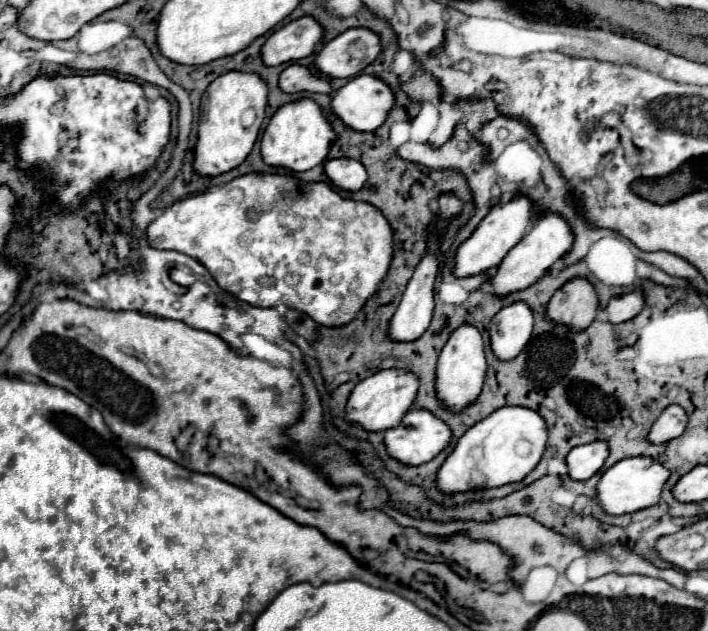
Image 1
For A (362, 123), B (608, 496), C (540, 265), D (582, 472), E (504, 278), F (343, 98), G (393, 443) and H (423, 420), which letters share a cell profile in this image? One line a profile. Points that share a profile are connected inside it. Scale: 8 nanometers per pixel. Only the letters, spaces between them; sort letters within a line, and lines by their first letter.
A F
B
C E
D
G H

